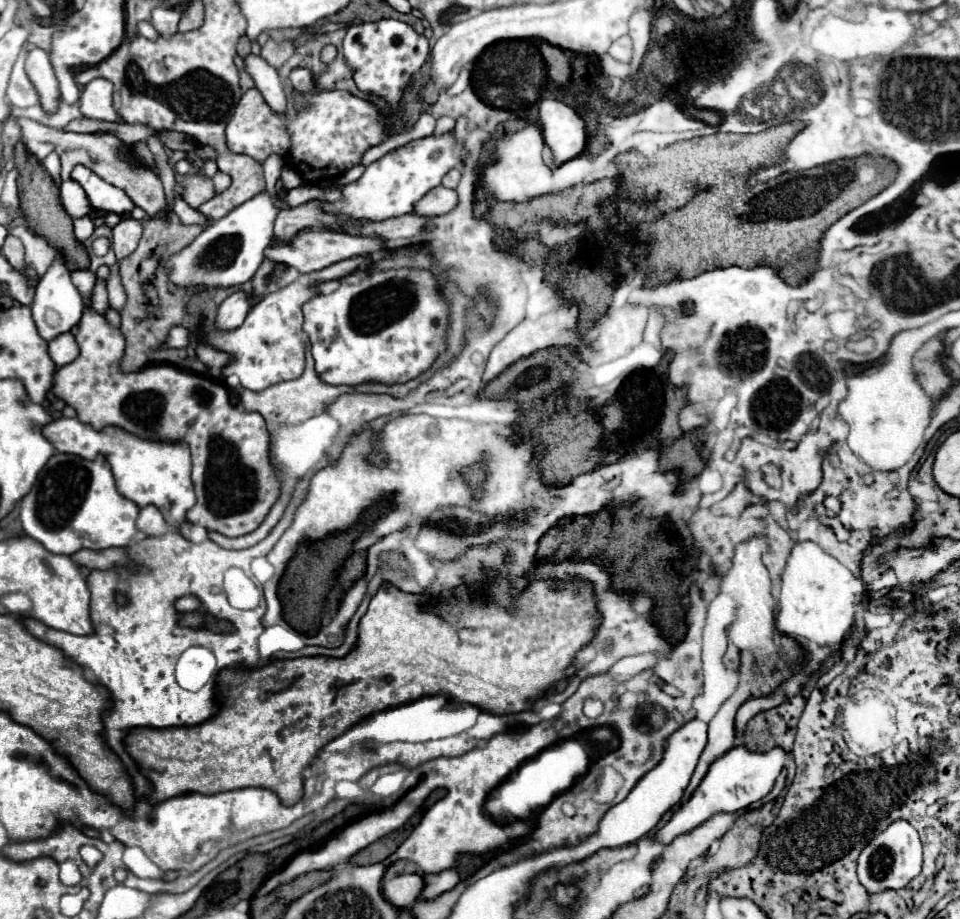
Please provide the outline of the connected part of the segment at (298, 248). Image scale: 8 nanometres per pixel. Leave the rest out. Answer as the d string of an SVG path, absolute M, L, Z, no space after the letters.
M302 229L296 233L296 237L286 245L272 245L264 249L266 259L276 263L286 263L288 267L296 267L300 273L312 273L318 269L324 269L332 263L356 257L356 255L374 255L378 251L384 251L384 241L378 237L354 237L340 231L322 231L322 229Z

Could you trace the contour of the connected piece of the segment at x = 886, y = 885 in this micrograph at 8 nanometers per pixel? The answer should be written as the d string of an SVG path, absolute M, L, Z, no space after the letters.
M896 821L884 831L876 833L858 857L858 879L866 889L902 889L922 867L922 843L918 831L904 821Z

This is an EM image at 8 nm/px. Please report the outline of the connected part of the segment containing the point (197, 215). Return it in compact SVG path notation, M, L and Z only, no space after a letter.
M178 199L174 203L174 209L172 211L180 217L180 223L182 225L202 225L202 227L208 227L208 225L214 223L212 219L208 219L206 215L202 215L198 209L190 207L184 199Z

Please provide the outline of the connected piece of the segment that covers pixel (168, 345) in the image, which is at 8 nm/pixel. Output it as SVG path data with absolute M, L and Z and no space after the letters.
M176 325L176 327L172 327L170 331L168 331L168 337L166 337L166 341L164 341L164 349L186 349L188 347L188 329L186 327L180 327L180 325Z

